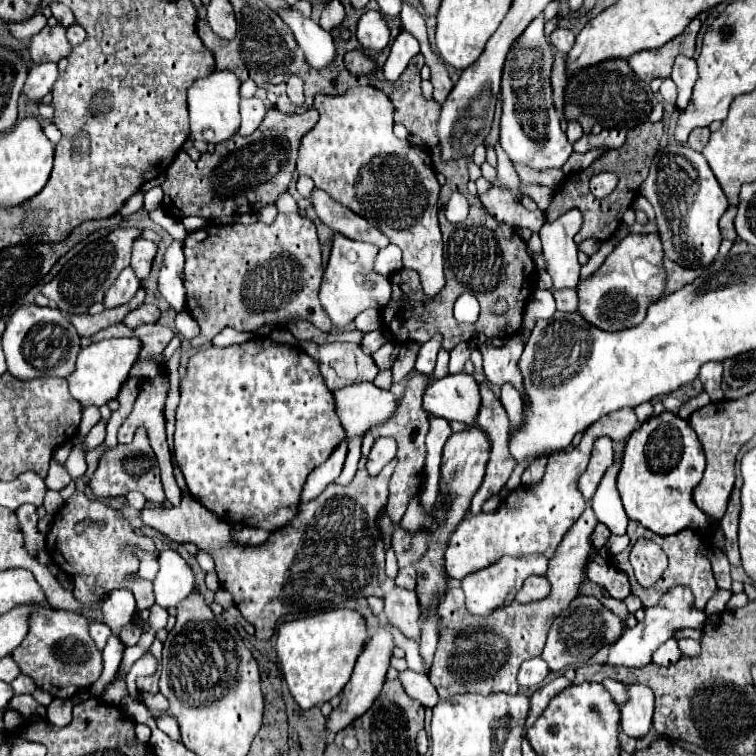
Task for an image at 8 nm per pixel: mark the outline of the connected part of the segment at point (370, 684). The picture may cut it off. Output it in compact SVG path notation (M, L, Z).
M379 628L379 632L371 636L371 640L367 642L365 650L357 658L357 664L355 664L355 670L353 670L351 680L343 688L341 704L337 708L333 708L333 712L325 718L325 730L327 732L331 732L331 734L341 732L343 728L347 728L353 720L357 720L359 716L363 716L373 706L375 698L381 694L383 682L385 682L385 672L389 668L389 658L393 654L393 646L395 646L393 644L393 638L391 638L389 630L385 630L385 628Z

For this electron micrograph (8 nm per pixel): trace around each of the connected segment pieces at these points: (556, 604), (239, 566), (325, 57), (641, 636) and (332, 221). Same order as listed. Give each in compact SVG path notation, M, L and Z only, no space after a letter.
M587 504L581 518L569 528L569 532L559 542L553 558L549 560L549 568L545 578L551 584L551 592L547 598L531 604L513 602L511 606L499 608L493 614L473 616L465 608L465 598L461 588L451 588L445 596L445 602L439 606L439 644L435 650L435 660L431 666L429 680L437 688L443 700L453 694L473 692L489 696L493 692L517 694L517 672L521 664L529 658L541 654L545 646L547 632L551 622L571 604L571 600L579 594L579 586L583 582L583 566L593 552L591 548L591 530L595 528L597 518Z
M395 462L387 464L375 478L367 470L357 470L351 484L327 486L321 496L301 504L297 520L287 530L271 534L261 546L239 546L233 540L231 526L191 496L183 496L181 504L173 508L143 508L141 518L169 540L193 542L213 556L221 588L231 592L235 606L255 626L255 638L259 640L269 640L277 622L287 614L313 616L361 596L381 598L389 622L415 640L421 634L417 594L399 588L385 574L385 542L379 530L379 516L387 504L387 486Z
M291 6L277 8L277 12L283 18L283 22L293 30L301 50L307 56L307 62L313 68L323 68L333 62L335 44L327 30L323 30L317 22L313 22L311 18L305 18L299 10L293 10Z
M673 586L667 594L663 594L663 598L655 606L645 608L645 618L635 628L625 630L625 634L611 646L607 662L629 668L645 666L651 662L651 654L655 652L655 648L673 638L673 634L683 628L699 628L699 610L695 608L695 598L691 588Z
M315 188L311 194L311 204L319 220L331 230L341 232L351 240L375 242L379 248L385 248L389 244L389 238L379 228L371 226L365 218L359 218L355 212L347 210L345 206L339 206L327 192Z

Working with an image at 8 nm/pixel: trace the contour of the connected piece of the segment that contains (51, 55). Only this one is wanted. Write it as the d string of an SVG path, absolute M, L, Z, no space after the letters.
M59 24L53 28L45 26L39 34L31 38L31 44L29 44L29 56L35 64L59 62L61 58L67 58L71 50L73 46L65 36L65 28Z

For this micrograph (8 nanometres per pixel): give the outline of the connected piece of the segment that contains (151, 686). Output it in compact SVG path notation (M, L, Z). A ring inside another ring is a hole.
M159 670L151 676L137 678L137 688L145 690L145 692L151 692L151 694L157 694L157 690L159 690Z

